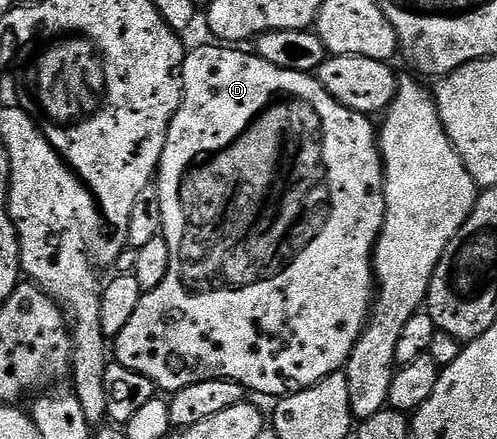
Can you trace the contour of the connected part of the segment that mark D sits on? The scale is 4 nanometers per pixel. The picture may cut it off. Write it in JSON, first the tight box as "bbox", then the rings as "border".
{"bbox":[116,44,385,396],"border":[[[212,44],[213,46],[197,46],[188,51],[185,55],[185,63],[181,66],[181,107],[171,120],[169,131],[167,132],[167,144],[163,150],[161,164],[157,167],[155,175],[155,193],[157,199],[161,201],[161,229],[163,237],[167,240],[171,260],[169,261],[169,271],[159,284],[159,288],[142,293],[141,302],[135,308],[131,320],[122,328],[116,336],[117,345],[116,361],[122,366],[131,368],[140,374],[146,374],[153,382],[154,387],[161,386],[168,392],[176,392],[187,388],[191,384],[199,384],[207,380],[216,378],[226,378],[232,382],[237,382],[246,389],[254,390],[257,394],[277,394],[284,396],[294,390],[300,390],[307,386],[313,386],[321,382],[327,376],[338,373],[348,363],[351,352],[355,344],[361,339],[361,333],[365,330],[365,323],[369,320],[373,299],[375,297],[375,275],[373,273],[373,253],[377,249],[378,239],[381,237],[381,230],[385,224],[385,191],[383,189],[383,163],[379,149],[379,134],[372,126],[370,119],[363,114],[356,114],[353,110],[348,110],[343,104],[336,102],[326,90],[321,87],[313,74],[300,74],[294,70],[284,70],[275,64],[271,64],[267,59],[258,56],[256,53],[244,54],[244,49],[230,48],[225,44]]]}

